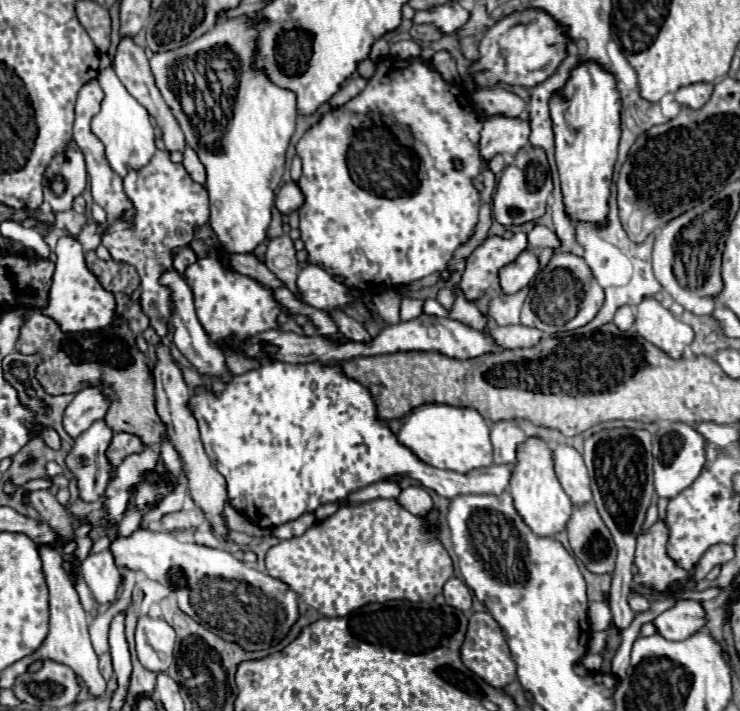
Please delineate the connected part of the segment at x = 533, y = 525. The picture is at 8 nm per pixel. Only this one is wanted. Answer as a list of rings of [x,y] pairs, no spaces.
[[[526,437],[524,445],[520,445],[516,453],[516,463],[510,477],[510,493],[514,497],[514,507],[522,515],[524,523],[540,537],[550,537],[562,531],[572,513],[572,501],[564,493],[556,473],[554,473],[554,457],[552,449],[542,437]]]

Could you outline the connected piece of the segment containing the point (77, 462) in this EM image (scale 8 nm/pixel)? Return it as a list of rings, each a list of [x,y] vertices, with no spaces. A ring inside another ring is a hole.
[[[100,419],[76,437],[72,451],[66,457],[66,465],[74,473],[84,501],[96,501],[108,485],[112,465],[108,463],[104,451],[108,449],[110,439],[112,429],[108,429],[106,421]]]

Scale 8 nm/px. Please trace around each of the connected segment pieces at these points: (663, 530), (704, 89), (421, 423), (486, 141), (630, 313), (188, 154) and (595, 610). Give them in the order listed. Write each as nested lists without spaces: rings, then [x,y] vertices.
[[[656,521],[646,533],[638,535],[636,547],[636,569],[634,583],[648,585],[656,591],[668,591],[670,587],[682,585],[688,579],[688,571],[678,567],[666,555],[666,541],[668,541],[668,527],[664,521]]]
[[[692,83],[692,85],[686,85],[686,87],[680,87],[674,97],[680,105],[686,105],[686,107],[692,107],[692,109],[700,109],[704,107],[704,103],[710,99],[714,91],[714,85],[712,83]]]
[[[444,403],[420,405],[402,419],[402,427],[396,437],[400,445],[408,447],[420,461],[436,469],[468,473],[472,469],[492,465],[490,429],[476,409],[452,407]]]
[[[486,117],[480,139],[480,155],[488,161],[498,153],[516,153],[528,143],[528,137],[528,117]]]
[[[630,305],[620,307],[620,309],[616,311],[616,315],[614,315],[614,323],[616,323],[618,329],[628,331],[628,329],[632,327],[632,323],[634,323],[634,309],[632,309]]]
[[[186,147],[186,151],[184,151],[184,169],[188,171],[188,175],[196,181],[196,183],[204,183],[206,181],[206,169],[204,169],[204,165],[200,163],[200,159],[198,159],[198,155],[190,149],[190,147]]]
[[[607,602],[590,603],[588,607],[588,619],[594,631],[605,631],[612,623],[612,614]]]

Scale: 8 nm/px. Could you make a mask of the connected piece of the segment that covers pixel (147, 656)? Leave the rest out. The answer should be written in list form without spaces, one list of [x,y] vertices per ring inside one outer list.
[[[140,617],[138,627],[136,627],[136,655],[144,669],[148,669],[152,673],[164,673],[170,667],[170,663],[174,661],[174,655],[172,655],[174,641],[176,641],[176,633],[164,619]]]

